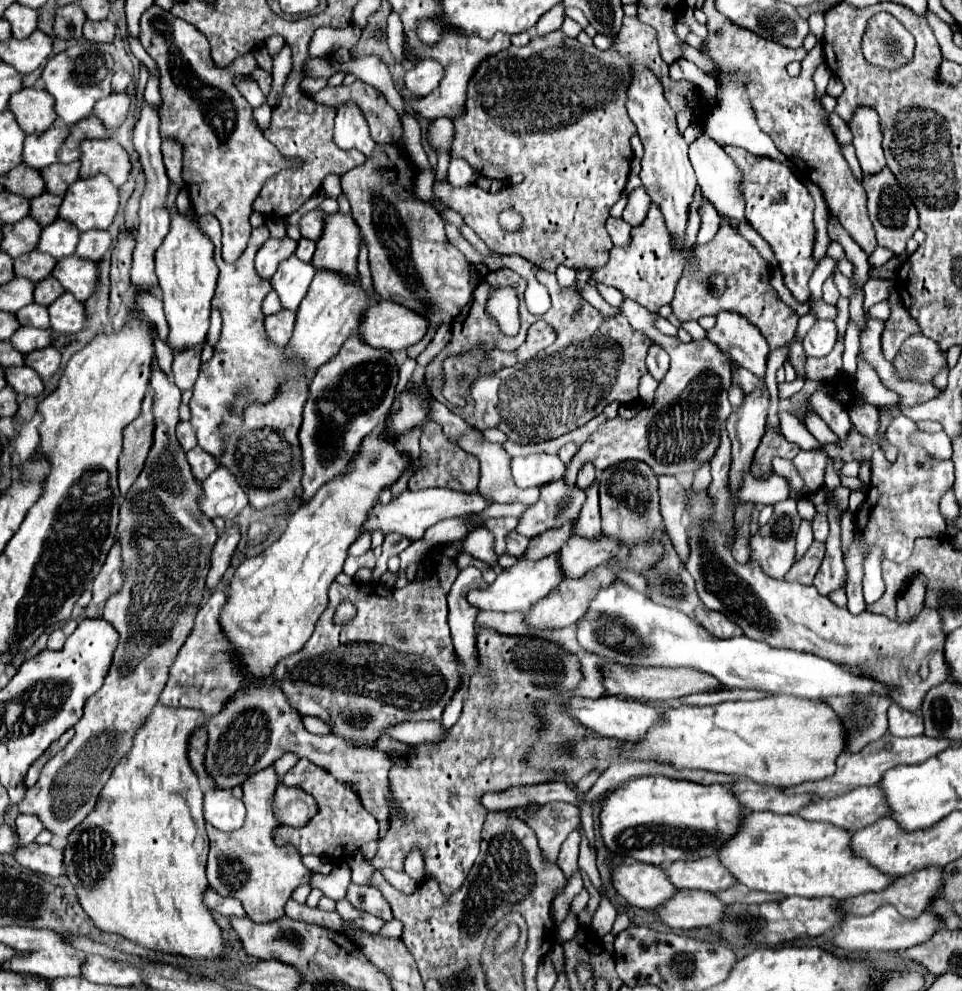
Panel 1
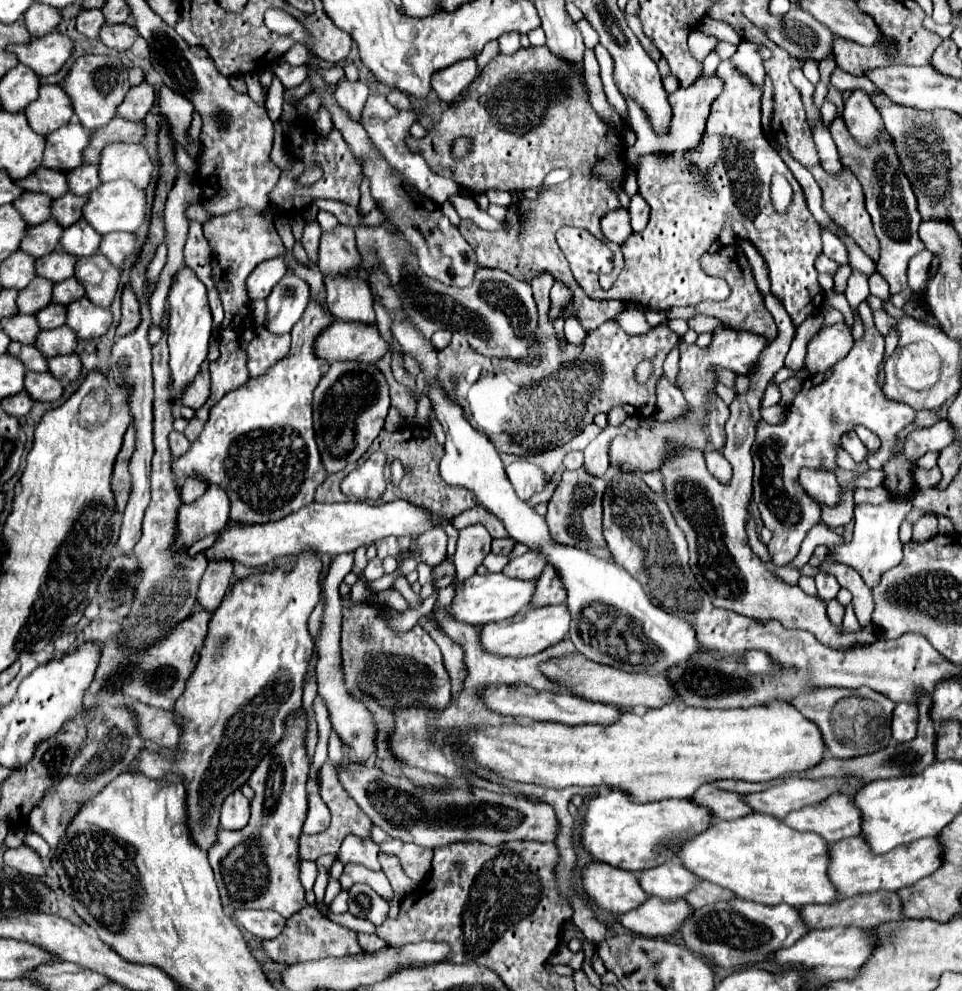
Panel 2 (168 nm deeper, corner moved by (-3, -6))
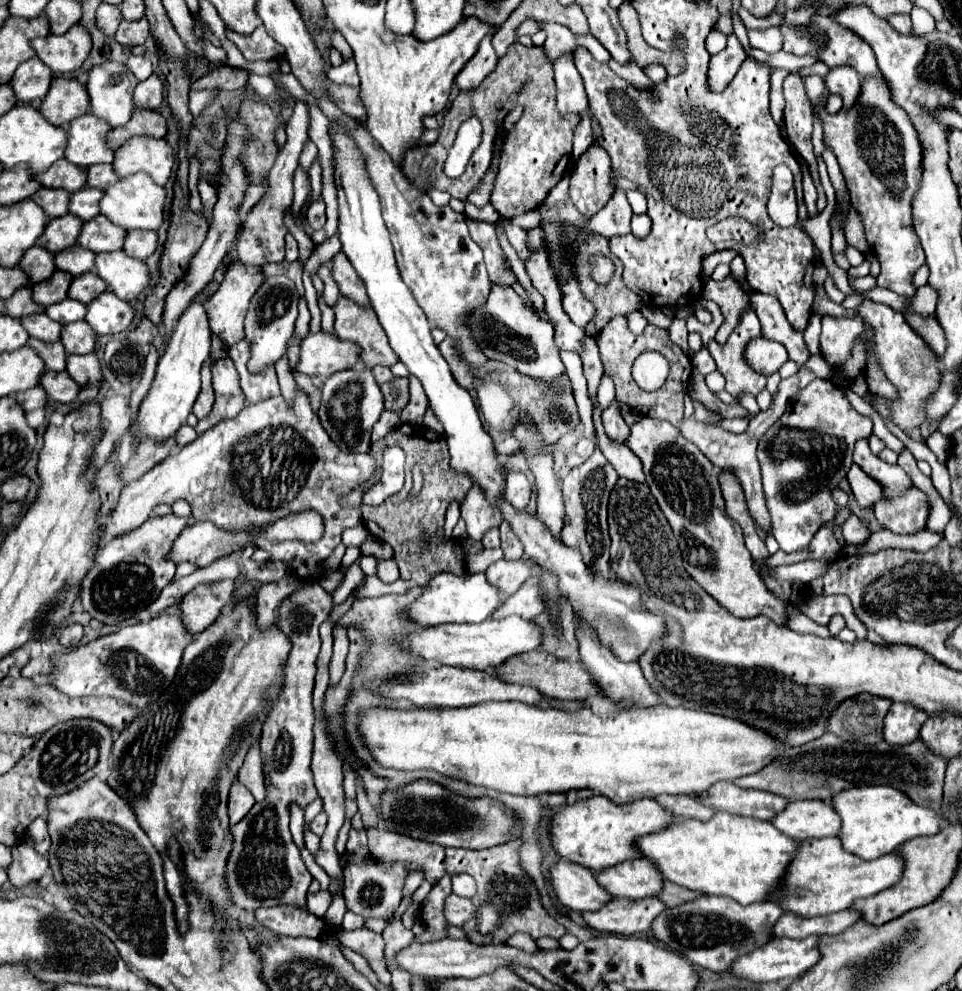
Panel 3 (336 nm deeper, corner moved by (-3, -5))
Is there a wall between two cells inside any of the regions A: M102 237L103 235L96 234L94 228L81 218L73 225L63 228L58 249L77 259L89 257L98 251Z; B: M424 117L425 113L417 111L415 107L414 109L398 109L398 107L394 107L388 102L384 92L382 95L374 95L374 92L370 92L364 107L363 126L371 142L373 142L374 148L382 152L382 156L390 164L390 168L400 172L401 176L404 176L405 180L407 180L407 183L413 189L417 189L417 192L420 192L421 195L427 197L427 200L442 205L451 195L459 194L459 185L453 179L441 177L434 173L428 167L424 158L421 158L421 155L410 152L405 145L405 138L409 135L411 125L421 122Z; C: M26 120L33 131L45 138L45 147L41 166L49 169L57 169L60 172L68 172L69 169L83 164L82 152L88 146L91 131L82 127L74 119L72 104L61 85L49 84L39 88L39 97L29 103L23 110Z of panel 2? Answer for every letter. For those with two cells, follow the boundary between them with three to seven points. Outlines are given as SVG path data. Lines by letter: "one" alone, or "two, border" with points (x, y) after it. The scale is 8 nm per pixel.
A: one
B: one
C: two, border (73, 119), (50, 132), (45, 138)

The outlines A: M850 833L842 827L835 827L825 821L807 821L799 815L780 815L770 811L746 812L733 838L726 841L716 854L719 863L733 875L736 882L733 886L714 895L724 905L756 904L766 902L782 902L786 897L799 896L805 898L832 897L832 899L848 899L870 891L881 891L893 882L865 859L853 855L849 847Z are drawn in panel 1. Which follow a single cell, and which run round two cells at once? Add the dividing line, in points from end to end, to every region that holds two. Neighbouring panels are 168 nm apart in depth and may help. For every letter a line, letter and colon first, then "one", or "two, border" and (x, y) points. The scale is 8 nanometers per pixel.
A: two, border (736, 882), (740, 882), (752, 890), (780, 893), (785, 898)

